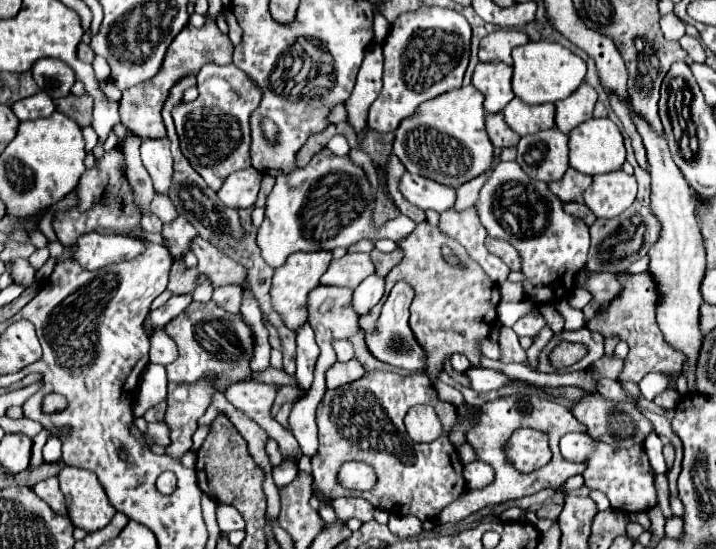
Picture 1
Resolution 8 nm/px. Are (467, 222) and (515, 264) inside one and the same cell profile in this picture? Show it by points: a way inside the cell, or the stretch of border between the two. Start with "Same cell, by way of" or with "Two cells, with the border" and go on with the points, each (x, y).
Two cells, with the border (489, 236), (485, 240), (487, 250), (501, 258), (512, 271)

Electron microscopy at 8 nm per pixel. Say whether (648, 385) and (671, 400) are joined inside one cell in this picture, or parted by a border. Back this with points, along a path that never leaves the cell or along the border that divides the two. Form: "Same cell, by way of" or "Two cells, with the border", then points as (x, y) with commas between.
Two cells, with the border (653, 401), (655, 399), (655, 396), (658, 396), (659, 394), (661, 394), (661, 392), (664, 392), (670, 387)

